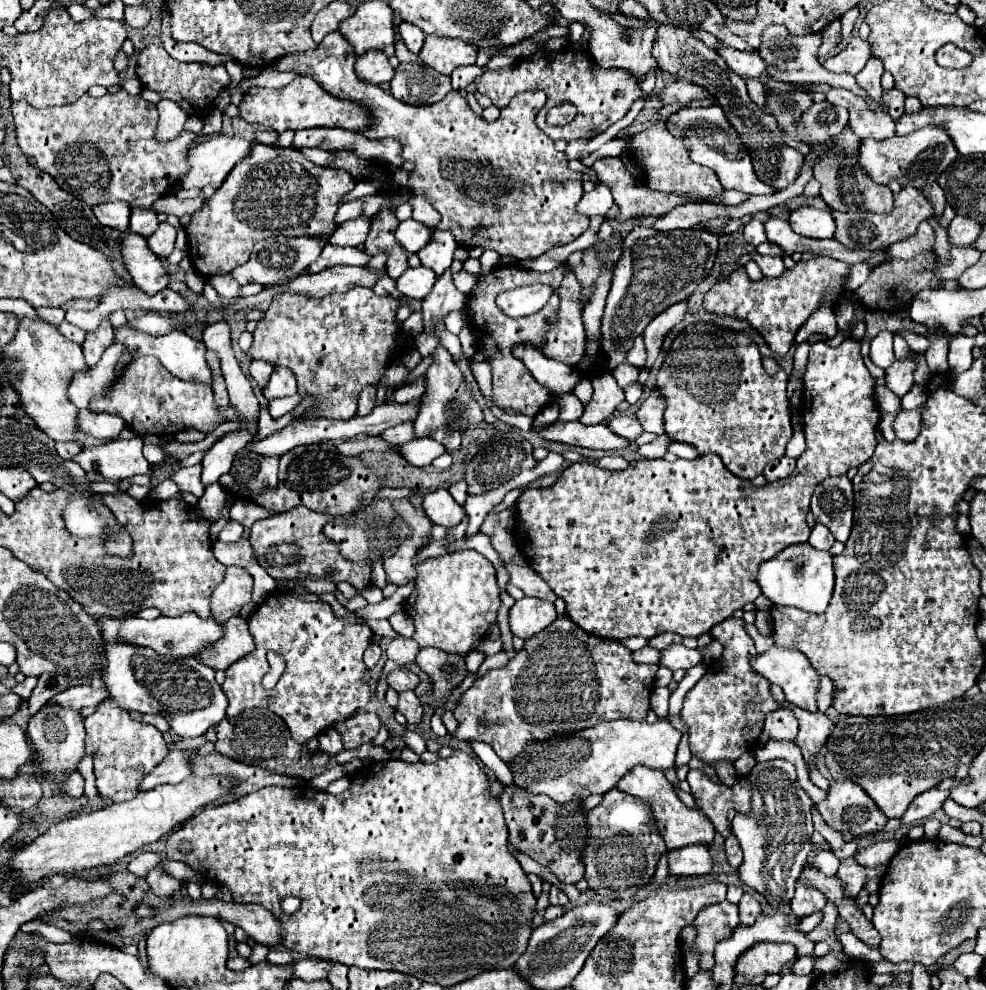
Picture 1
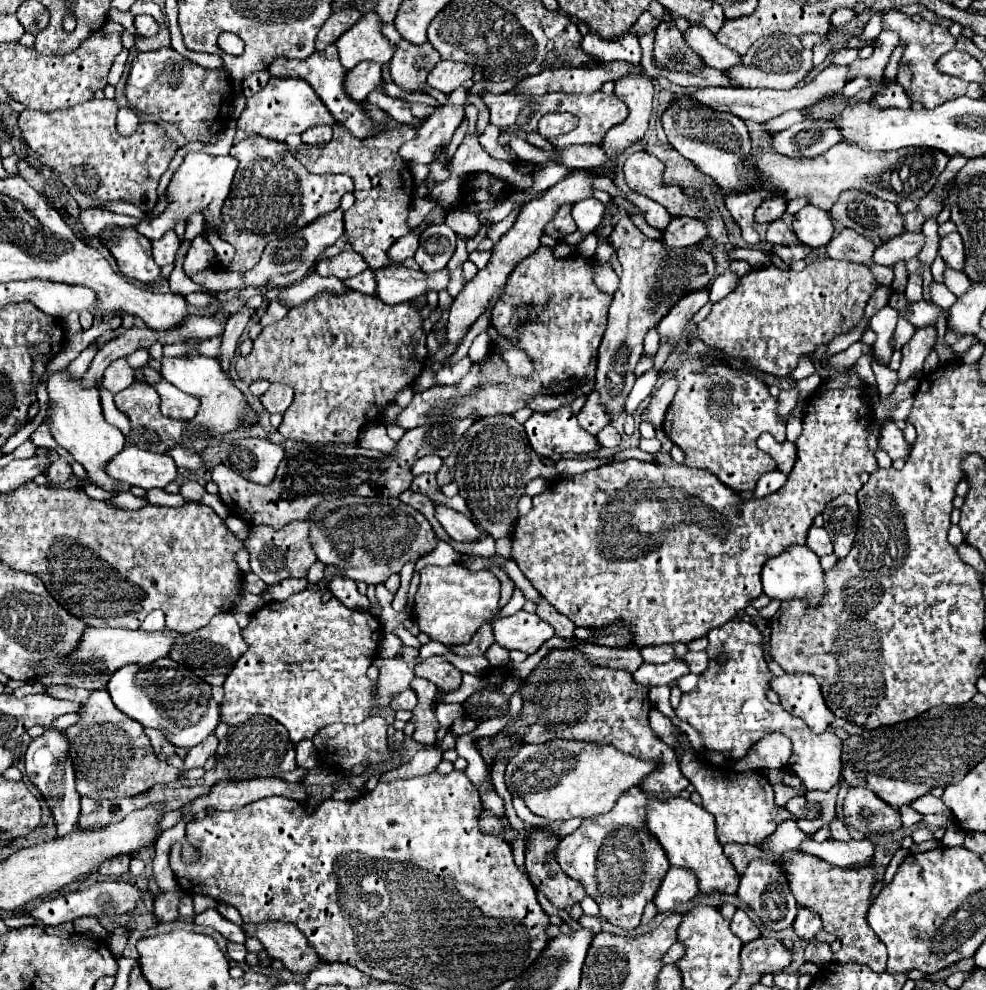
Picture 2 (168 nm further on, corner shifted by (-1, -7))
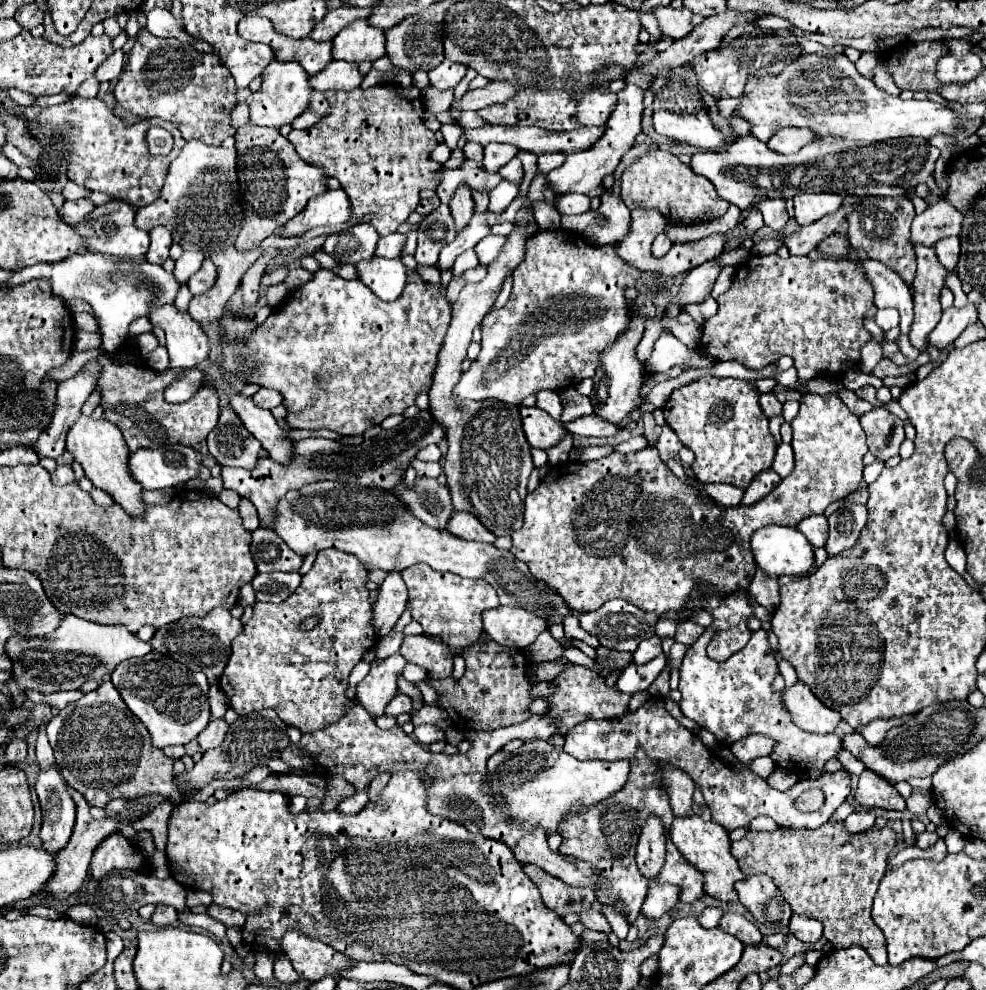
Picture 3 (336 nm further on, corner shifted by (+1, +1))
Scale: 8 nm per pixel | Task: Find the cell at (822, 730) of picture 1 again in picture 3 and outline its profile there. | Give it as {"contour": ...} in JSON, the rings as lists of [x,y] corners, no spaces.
{"contour":[[[705,628],[703,636],[689,646],[685,660],[679,668],[681,682],[681,712],[695,720],[701,728],[715,734],[717,742],[723,746],[731,746],[749,734],[765,734],[771,736],[777,744],[771,754],[779,768],[787,770],[825,770],[825,762],[835,758],[841,752],[841,738],[837,734],[813,734],[805,732],[793,724],[789,712],[783,708],[779,700],[779,692],[771,690],[771,682],[777,676],[777,660],[771,654],[765,630],[757,630],[751,634],[749,644],[735,652],[727,662],[715,662],[707,656],[705,648],[715,636],[715,630]]]}

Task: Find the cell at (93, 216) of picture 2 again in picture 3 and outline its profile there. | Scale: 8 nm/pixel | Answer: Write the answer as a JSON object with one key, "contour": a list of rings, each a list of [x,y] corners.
{"contour":[[[77,200],[77,202],[65,202],[63,210],[61,210],[61,218],[71,224],[77,226],[83,220],[89,218],[89,214],[95,210],[95,204],[91,200]]]}

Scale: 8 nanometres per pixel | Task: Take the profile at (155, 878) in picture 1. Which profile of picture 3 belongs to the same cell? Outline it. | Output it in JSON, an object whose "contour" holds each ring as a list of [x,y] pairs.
{"contour":[[[159,904],[157,908],[155,908],[155,912],[153,912],[153,916],[151,916],[151,922],[155,924],[155,926],[169,926],[169,924],[173,924],[177,920],[177,910],[175,908],[171,908],[171,906],[167,906],[167,904]]]}

